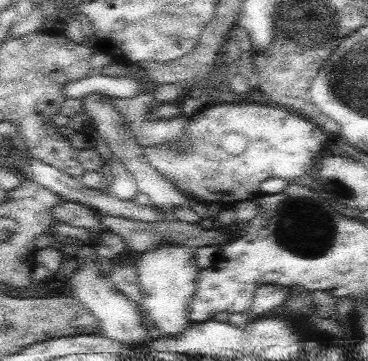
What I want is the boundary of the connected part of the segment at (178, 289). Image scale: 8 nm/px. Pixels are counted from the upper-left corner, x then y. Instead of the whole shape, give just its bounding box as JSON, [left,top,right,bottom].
[134,243,198,337]

